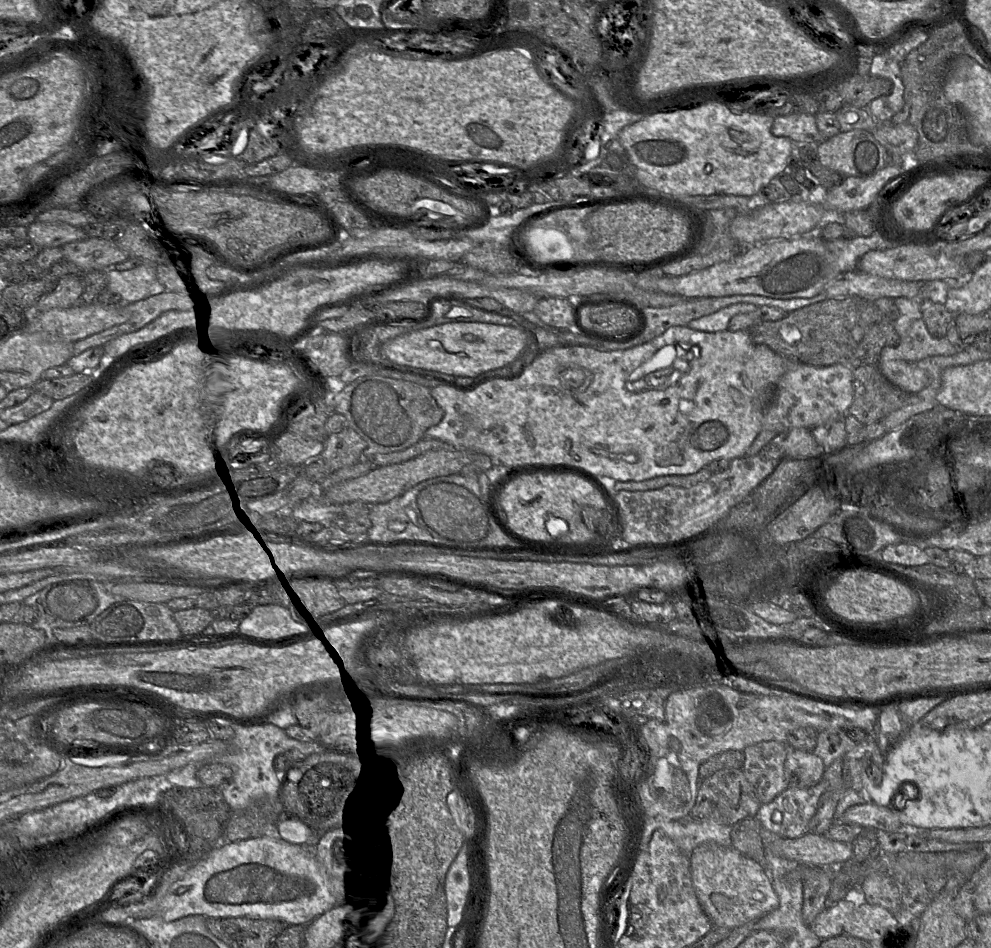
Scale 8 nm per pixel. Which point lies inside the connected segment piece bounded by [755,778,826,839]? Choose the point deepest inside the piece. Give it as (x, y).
(788, 814)

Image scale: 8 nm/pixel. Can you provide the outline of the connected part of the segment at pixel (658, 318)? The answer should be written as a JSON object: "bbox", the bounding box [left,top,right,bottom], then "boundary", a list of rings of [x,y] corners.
{"bbox":[593,292,827,351],"boundary":[[[821,292],[812,298],[793,298],[793,299],[774,299],[774,298],[769,298],[769,297],[764,297],[759,295],[733,295],[733,296],[725,296],[725,297],[697,297],[697,298],[683,299],[681,302],[677,304],[666,306],[666,307],[644,307],[643,312],[646,317],[646,323],[645,323],[643,332],[639,336],[623,343],[593,341],[593,347],[603,351],[628,349],[652,340],[653,338],[664,333],[668,328],[672,326],[687,326],[691,320],[700,318],[705,315],[712,314],[724,307],[727,307],[733,304],[749,303],[757,306],[771,306],[771,307],[780,308],[785,312],[789,313],[797,309],[824,301],[826,299],[827,297],[824,292]]]}

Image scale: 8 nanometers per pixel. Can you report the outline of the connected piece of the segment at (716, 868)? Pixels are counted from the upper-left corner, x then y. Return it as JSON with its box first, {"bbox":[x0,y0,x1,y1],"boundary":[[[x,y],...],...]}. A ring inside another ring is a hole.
{"bbox":[690,843,779,929],"boundary":[[[703,843],[691,853],[690,864],[697,898],[713,927],[734,929],[761,918],[779,904],[767,871],[733,847]]]}

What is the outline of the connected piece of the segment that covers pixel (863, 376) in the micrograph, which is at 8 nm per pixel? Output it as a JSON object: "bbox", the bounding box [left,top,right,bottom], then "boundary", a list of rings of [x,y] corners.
{"bbox":[848,365,911,426],"boundary":[[[877,365],[854,369],[853,388],[854,398],[848,414],[864,426],[882,421],[906,404],[911,395],[890,383]]]}

